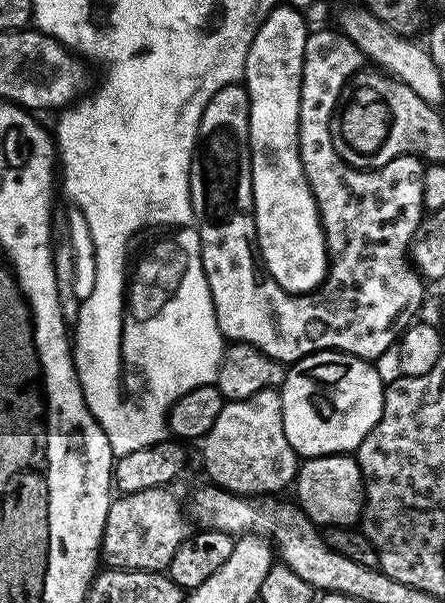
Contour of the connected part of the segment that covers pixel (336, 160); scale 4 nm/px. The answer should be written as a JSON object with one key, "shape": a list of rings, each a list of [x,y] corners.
{"shape":[[[313,29],[309,32],[305,56],[303,57],[303,81],[301,82],[301,100],[299,101],[299,149],[303,161],[303,173],[311,185],[311,193],[317,202],[321,227],[325,230],[325,244],[329,254],[329,271],[325,274],[324,283],[317,290],[310,291],[308,295],[291,295],[265,272],[265,265],[261,262],[261,253],[257,249],[257,226],[253,216],[253,182],[251,181],[251,161],[249,160],[249,94],[245,91],[244,86],[236,83],[227,85],[223,89],[219,89],[219,93],[215,93],[215,97],[211,97],[211,101],[207,101],[207,109],[203,109],[203,117],[197,130],[197,150],[193,153],[193,164],[189,170],[189,196],[193,206],[195,226],[201,242],[203,269],[207,277],[207,285],[211,289],[213,308],[217,314],[217,328],[229,343],[246,343],[263,353],[267,353],[267,357],[286,365],[297,363],[303,357],[313,355],[317,351],[342,351],[360,359],[376,361],[388,347],[394,346],[400,340],[401,332],[418,318],[427,299],[425,296],[426,284],[407,258],[413,246],[413,234],[417,232],[417,227],[426,214],[423,205],[423,173],[426,164],[416,155],[400,155],[387,161],[387,165],[383,165],[375,171],[358,171],[357,168],[342,161],[339,153],[335,153],[335,145],[331,141],[329,126],[333,120],[333,110],[337,108],[337,98],[341,95],[341,91],[347,85],[350,77],[366,66],[367,60],[365,54],[346,35],[342,35],[340,30],[332,30],[317,31],[317,29]]]}

